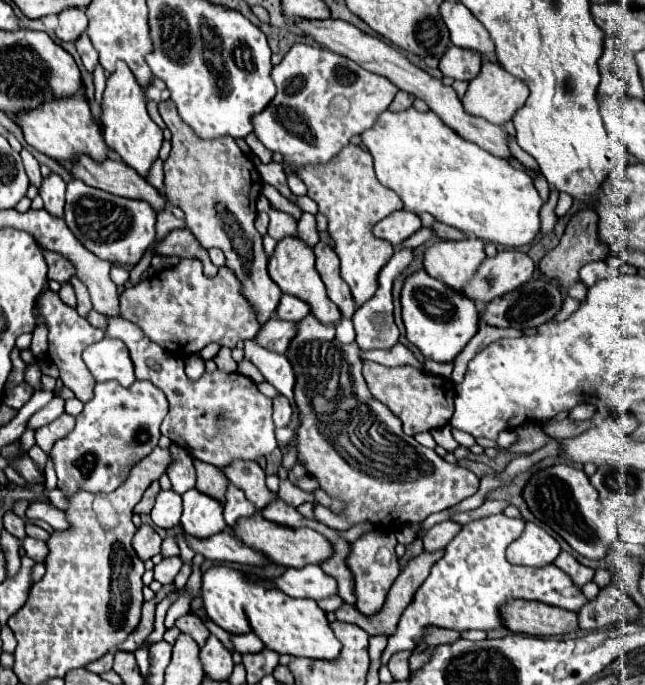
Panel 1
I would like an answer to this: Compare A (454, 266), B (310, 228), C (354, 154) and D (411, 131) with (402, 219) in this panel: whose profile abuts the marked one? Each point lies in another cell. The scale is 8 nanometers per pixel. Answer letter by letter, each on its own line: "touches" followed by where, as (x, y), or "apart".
A: apart
B: apart
C: touches (379, 221)
D: touches (411, 211)

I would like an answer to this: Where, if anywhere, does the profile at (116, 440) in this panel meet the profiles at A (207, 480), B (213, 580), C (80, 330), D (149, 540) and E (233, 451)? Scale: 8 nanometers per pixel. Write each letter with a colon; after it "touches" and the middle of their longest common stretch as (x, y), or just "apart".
A: apart
B: apart
C: touches (92, 393)
D: apart
E: touches (165, 398)

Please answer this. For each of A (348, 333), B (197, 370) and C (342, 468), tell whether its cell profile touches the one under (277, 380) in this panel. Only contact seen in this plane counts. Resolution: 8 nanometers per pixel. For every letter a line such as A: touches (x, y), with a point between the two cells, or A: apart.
A: apart
B: apart
C: touches (293, 374)

